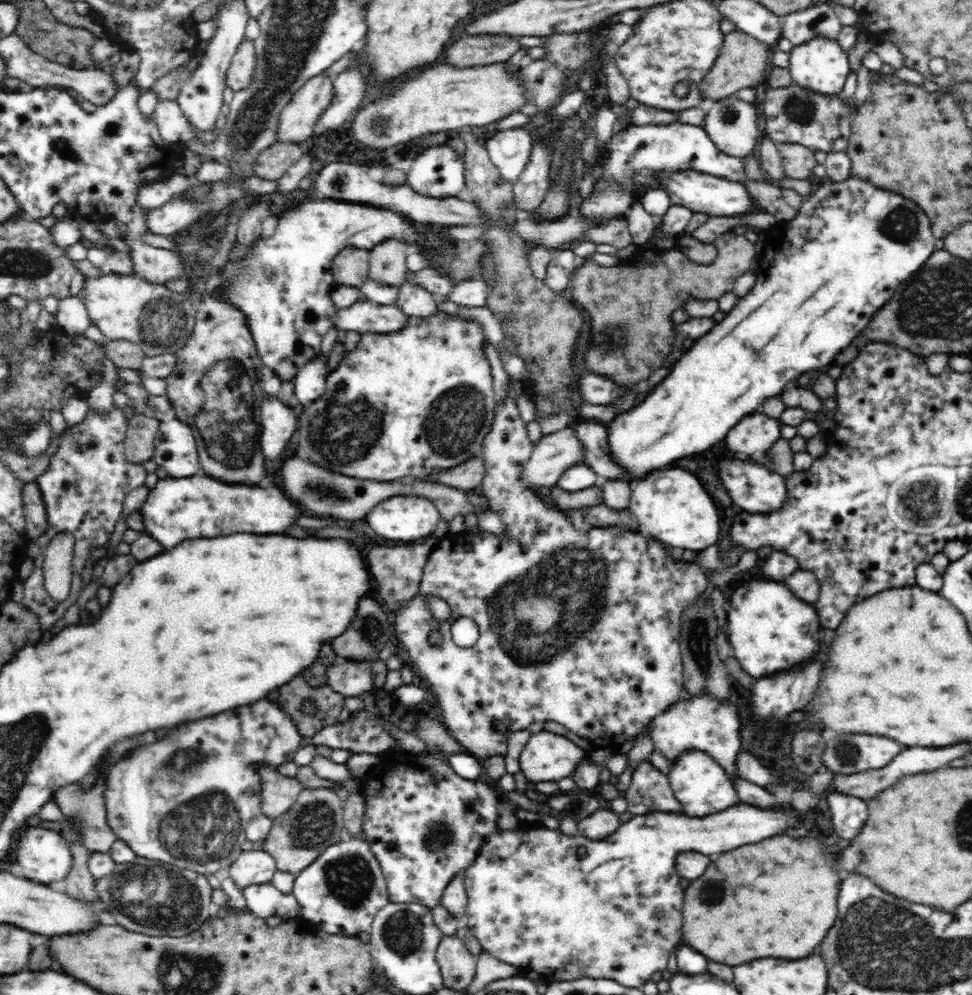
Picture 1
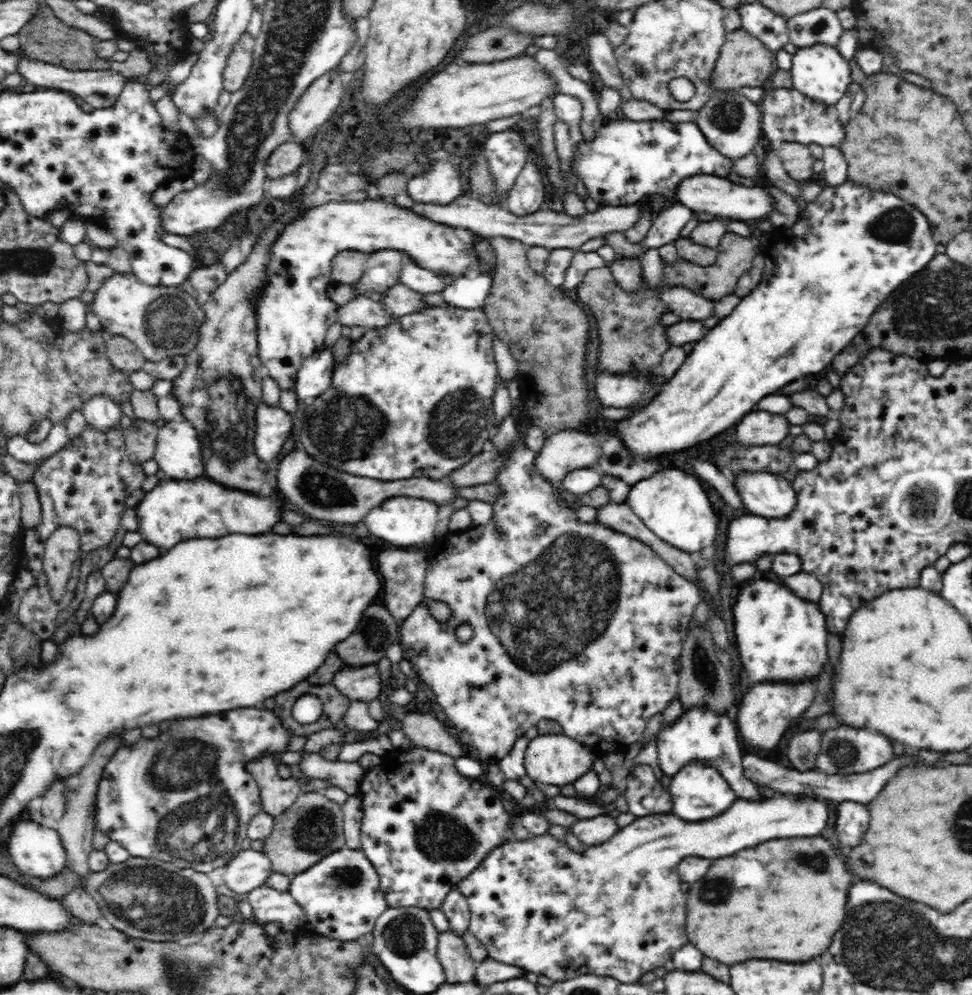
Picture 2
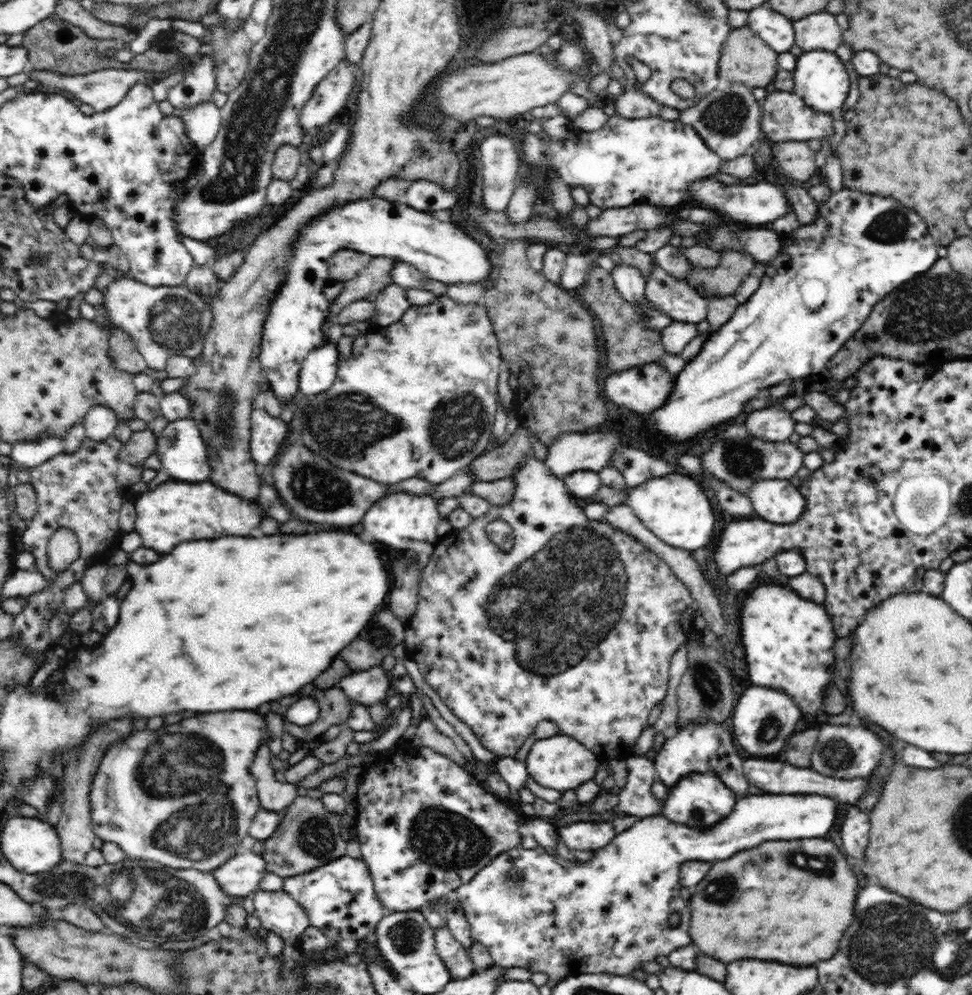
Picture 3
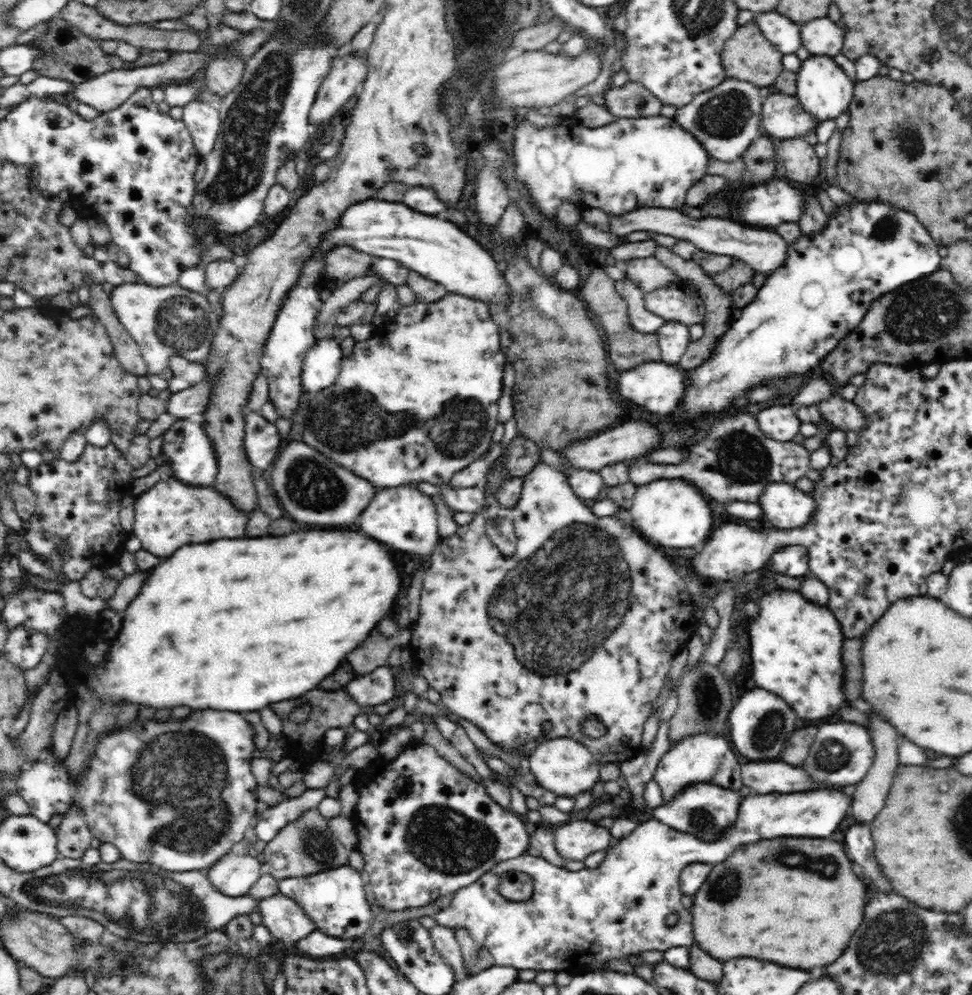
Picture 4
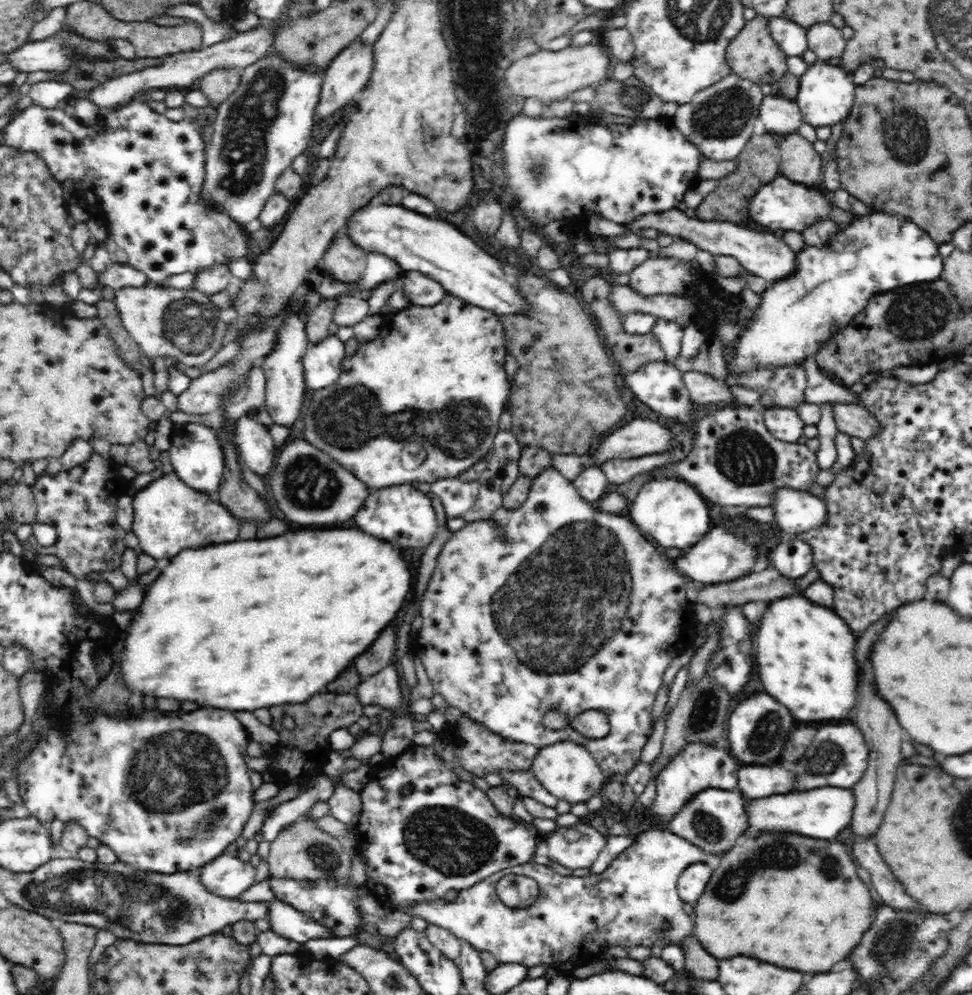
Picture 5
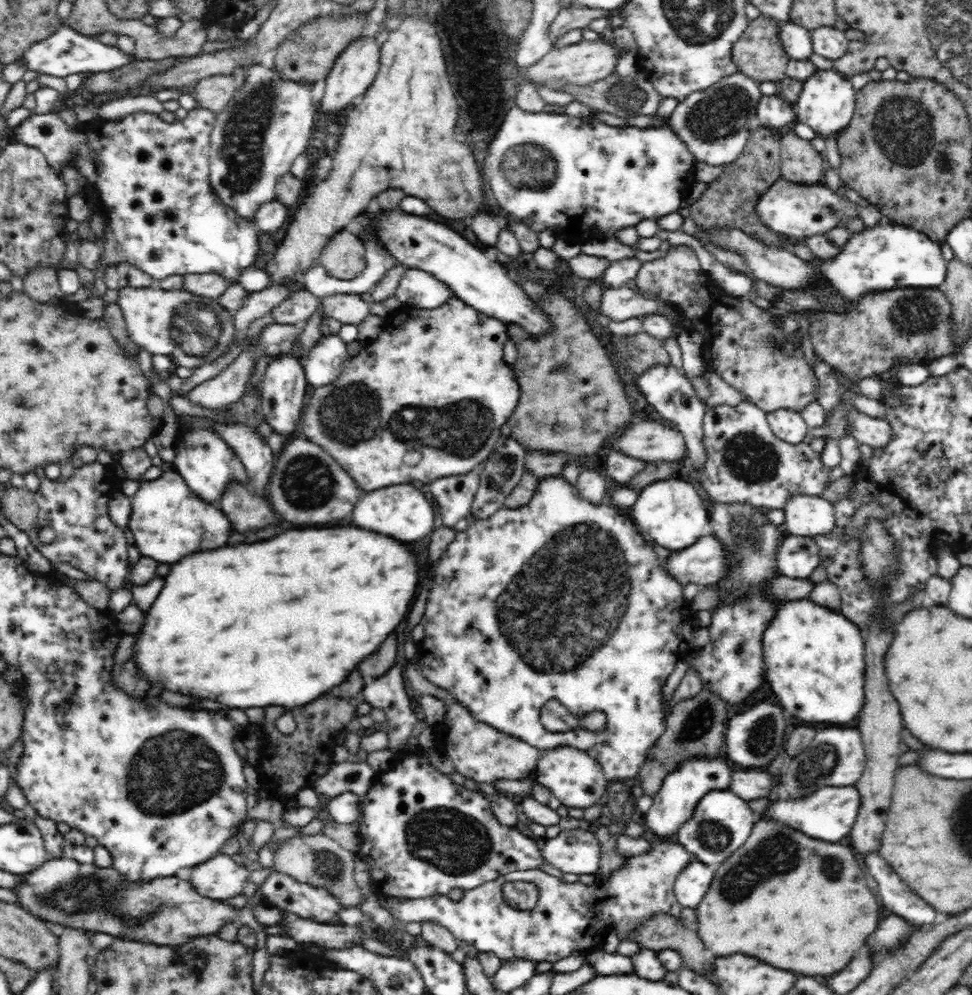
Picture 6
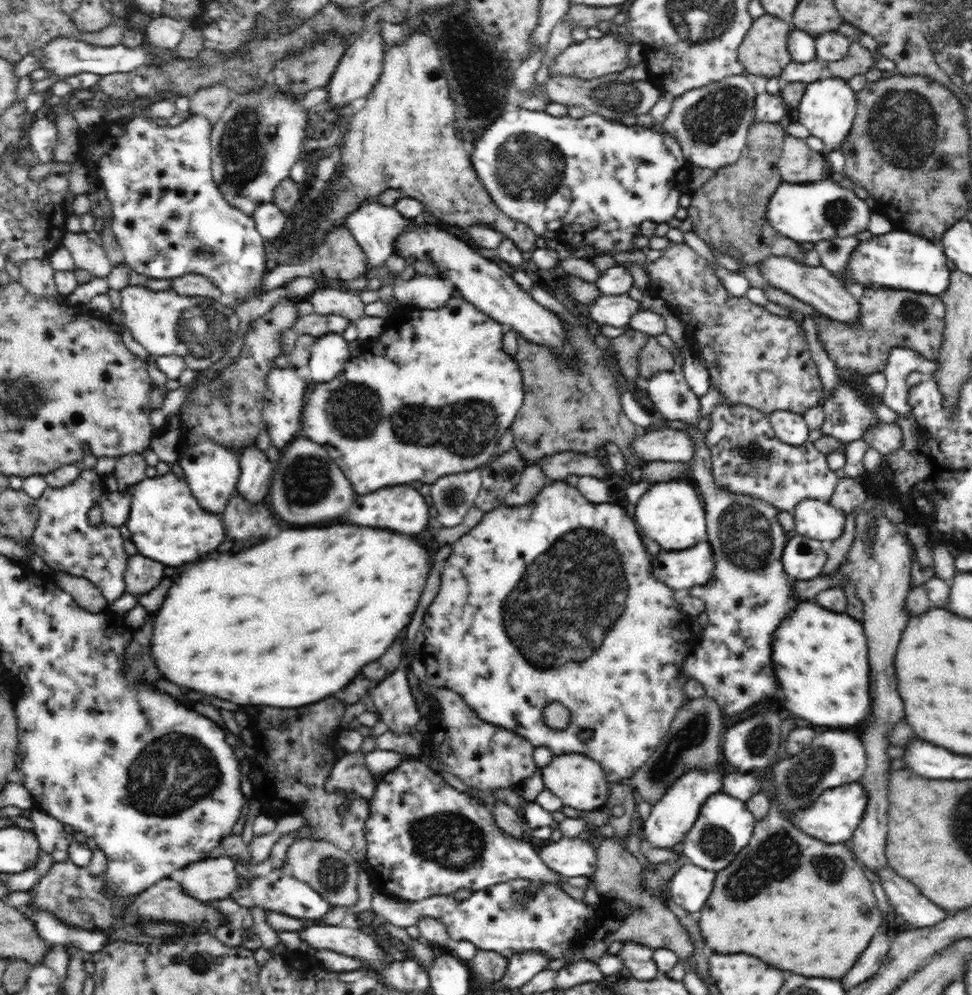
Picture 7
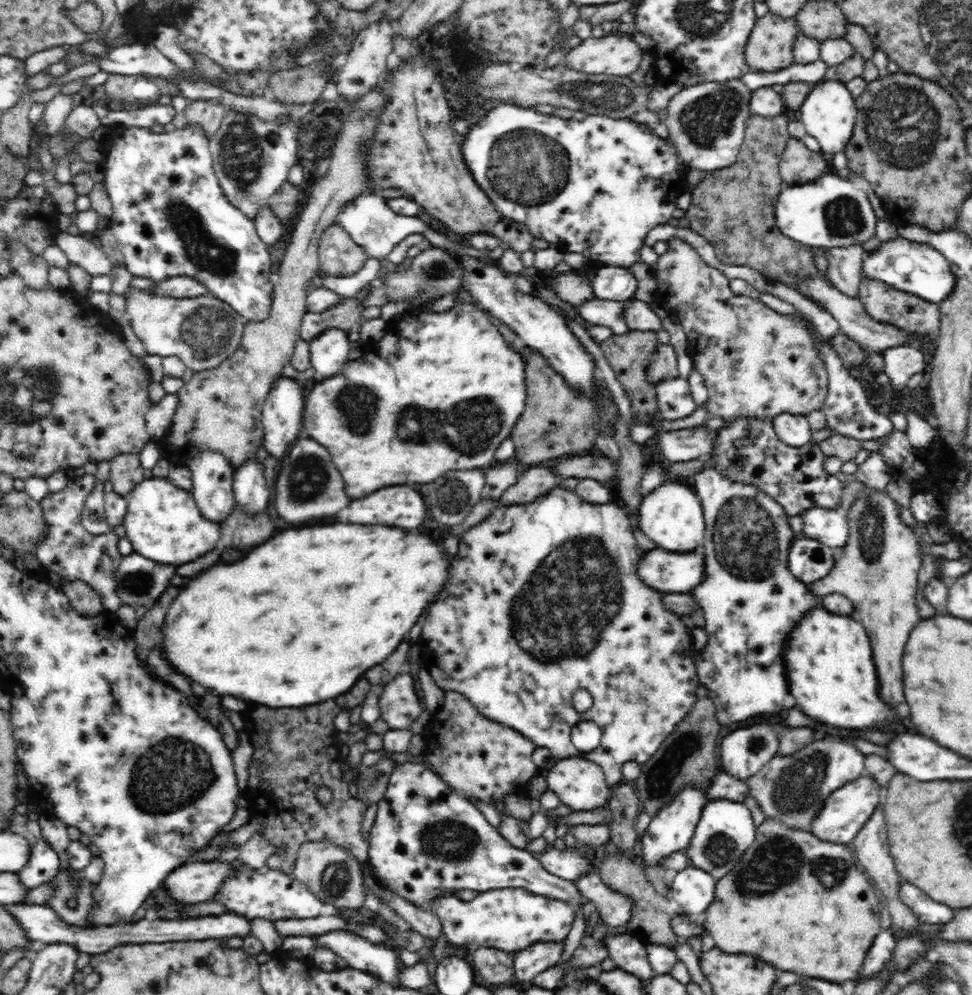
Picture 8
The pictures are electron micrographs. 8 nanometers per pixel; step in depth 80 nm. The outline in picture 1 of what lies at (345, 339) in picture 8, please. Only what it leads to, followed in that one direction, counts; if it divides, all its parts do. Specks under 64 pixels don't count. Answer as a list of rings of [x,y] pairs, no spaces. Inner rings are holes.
[[[322,354],[314,358],[310,358],[308,362],[293,378],[294,401],[300,406],[306,406],[306,402],[312,404],[312,400],[316,400],[322,396],[327,389],[327,375],[330,370],[327,367],[328,358]]]

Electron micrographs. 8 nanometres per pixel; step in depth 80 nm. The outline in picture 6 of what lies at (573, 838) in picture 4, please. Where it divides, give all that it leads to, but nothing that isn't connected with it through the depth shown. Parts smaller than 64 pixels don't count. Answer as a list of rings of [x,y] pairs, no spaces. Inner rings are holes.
[[[562,830],[557,838],[547,839],[541,848],[547,864],[564,874],[594,874],[599,868],[598,839],[584,830]]]

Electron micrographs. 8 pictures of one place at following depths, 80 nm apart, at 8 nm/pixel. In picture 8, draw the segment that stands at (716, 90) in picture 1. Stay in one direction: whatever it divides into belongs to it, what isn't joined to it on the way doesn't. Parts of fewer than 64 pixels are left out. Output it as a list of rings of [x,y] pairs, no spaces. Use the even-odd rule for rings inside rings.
[[[768,11],[751,30],[745,46],[745,62],[751,70],[776,72],[794,62],[793,44],[800,34],[795,17],[784,18]]]

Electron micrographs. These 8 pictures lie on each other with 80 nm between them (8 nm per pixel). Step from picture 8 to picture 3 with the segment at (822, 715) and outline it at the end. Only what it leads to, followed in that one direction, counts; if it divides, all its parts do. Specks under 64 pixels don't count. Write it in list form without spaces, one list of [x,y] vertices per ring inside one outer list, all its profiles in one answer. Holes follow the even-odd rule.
[[[758,584],[742,608],[742,642],[752,684],[786,692],[796,700],[802,714],[816,716],[824,712],[824,690],[834,672],[832,646],[836,634],[823,604],[810,602],[781,584]]]

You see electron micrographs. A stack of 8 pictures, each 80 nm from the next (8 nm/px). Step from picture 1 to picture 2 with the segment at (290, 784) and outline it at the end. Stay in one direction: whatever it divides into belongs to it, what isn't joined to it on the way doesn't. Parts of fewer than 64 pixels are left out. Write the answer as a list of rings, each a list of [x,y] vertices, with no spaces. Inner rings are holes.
[[[268,754],[261,755],[248,768],[257,782],[263,810],[274,818],[292,806],[302,794],[301,785],[311,780],[310,777],[305,782],[293,777],[282,780],[277,768],[274,758]]]

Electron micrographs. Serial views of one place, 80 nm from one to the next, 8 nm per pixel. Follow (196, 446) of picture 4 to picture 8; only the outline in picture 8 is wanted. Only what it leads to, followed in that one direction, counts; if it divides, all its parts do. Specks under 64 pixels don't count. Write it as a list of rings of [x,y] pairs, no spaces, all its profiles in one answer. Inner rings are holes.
[[[198,451],[187,462],[192,472],[194,502],[202,515],[224,522],[234,510],[235,502],[232,490],[234,467],[218,451]]]

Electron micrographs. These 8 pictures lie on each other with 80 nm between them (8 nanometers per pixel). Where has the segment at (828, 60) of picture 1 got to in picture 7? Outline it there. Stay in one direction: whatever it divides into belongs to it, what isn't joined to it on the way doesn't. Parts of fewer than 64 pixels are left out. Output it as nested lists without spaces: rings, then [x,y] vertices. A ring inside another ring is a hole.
[[[828,75],[825,79],[807,84],[797,108],[800,124],[804,124],[812,136],[822,140],[824,153],[829,153],[840,150],[847,134],[850,134],[857,113],[857,94],[844,79]]]

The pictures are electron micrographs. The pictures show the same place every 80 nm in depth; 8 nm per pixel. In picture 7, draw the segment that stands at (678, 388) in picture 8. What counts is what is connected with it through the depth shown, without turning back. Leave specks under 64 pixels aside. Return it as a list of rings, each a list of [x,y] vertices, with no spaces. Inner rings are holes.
[[[682,370],[659,372],[642,384],[664,420],[698,426],[699,398],[689,387]]]

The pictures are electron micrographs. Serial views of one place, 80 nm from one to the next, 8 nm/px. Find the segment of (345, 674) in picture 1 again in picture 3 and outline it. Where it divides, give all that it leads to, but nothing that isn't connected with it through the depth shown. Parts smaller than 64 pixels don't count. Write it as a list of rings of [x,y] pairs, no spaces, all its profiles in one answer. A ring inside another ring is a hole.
[[[375,666],[346,675],[339,679],[338,686],[355,704],[370,707],[379,702],[385,703],[390,684],[390,673],[386,672],[382,666]]]

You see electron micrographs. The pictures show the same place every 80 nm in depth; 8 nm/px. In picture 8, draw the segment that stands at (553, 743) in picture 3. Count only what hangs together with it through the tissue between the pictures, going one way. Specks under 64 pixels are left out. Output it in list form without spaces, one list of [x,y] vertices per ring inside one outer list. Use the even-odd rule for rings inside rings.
[[[568,758],[558,760],[555,767],[549,771],[548,787],[554,792],[560,802],[571,810],[594,810],[598,806],[606,807],[610,804],[612,786],[605,780],[604,772],[590,759]]]

